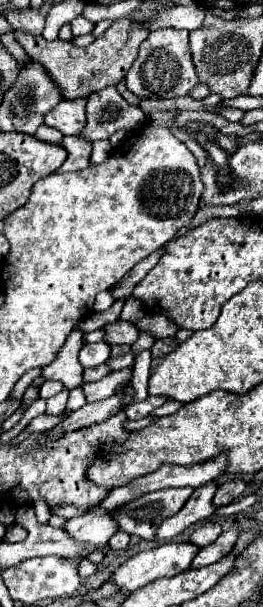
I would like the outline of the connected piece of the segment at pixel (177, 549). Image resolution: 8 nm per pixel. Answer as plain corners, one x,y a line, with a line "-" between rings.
169,541
155,549
141,551
123,563
115,573
113,581
117,587
125,591
135,591
139,587
149,585
155,579
175,577
187,569
191,569
193,557
201,551
201,547
187,541

